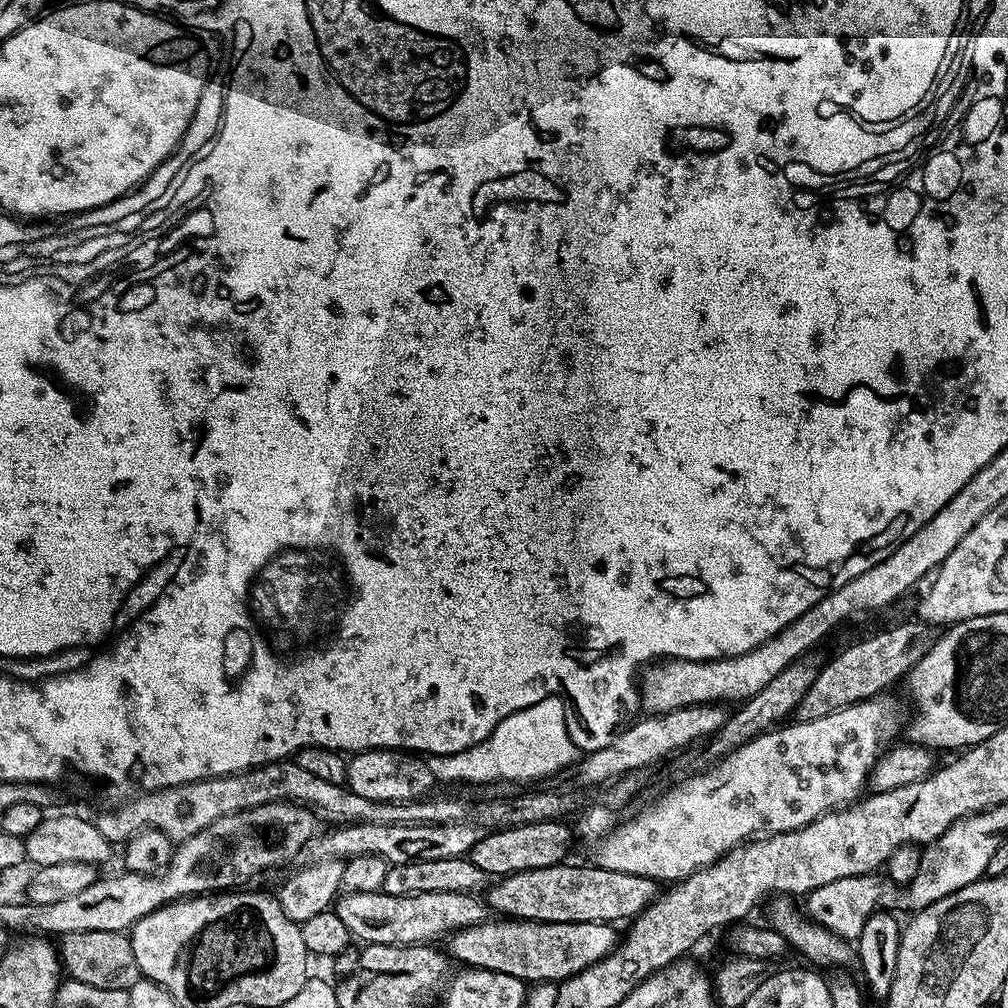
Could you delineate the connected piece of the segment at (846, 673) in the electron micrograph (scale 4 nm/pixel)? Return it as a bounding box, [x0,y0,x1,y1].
[794,622,938,723]

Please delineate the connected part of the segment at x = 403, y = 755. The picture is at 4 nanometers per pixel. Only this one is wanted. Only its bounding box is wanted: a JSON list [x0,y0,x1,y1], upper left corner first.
[346,748,438,804]

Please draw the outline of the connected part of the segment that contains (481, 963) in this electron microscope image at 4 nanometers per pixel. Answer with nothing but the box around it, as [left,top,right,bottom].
[449,918,618,982]

